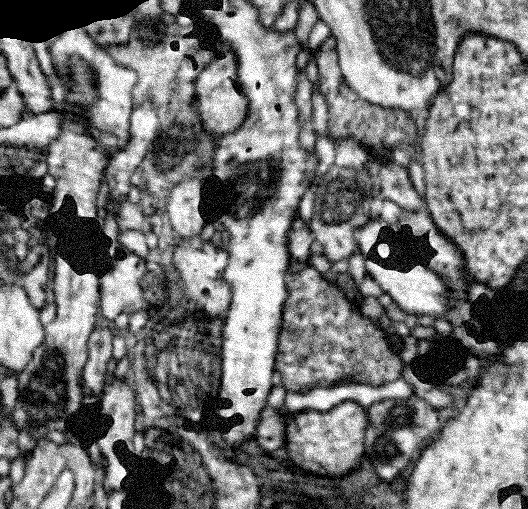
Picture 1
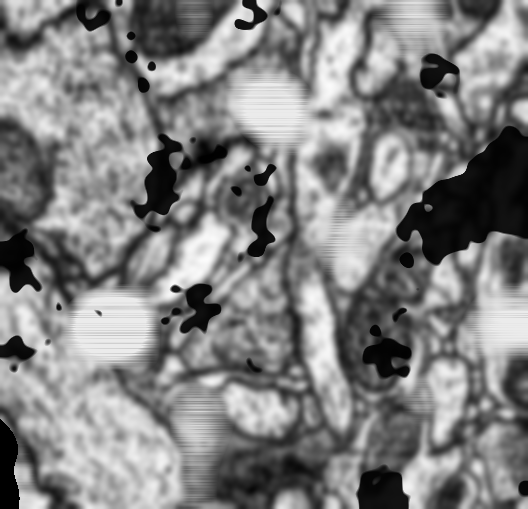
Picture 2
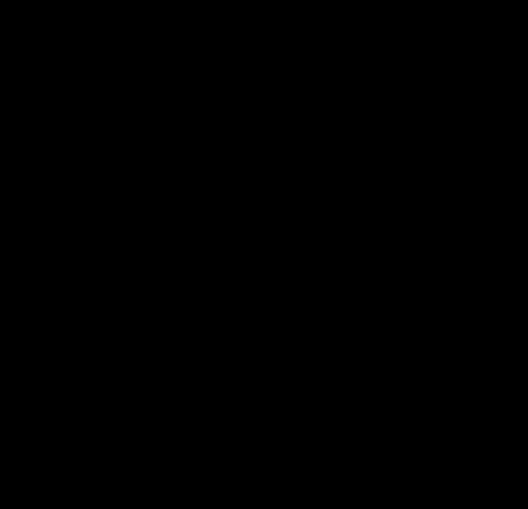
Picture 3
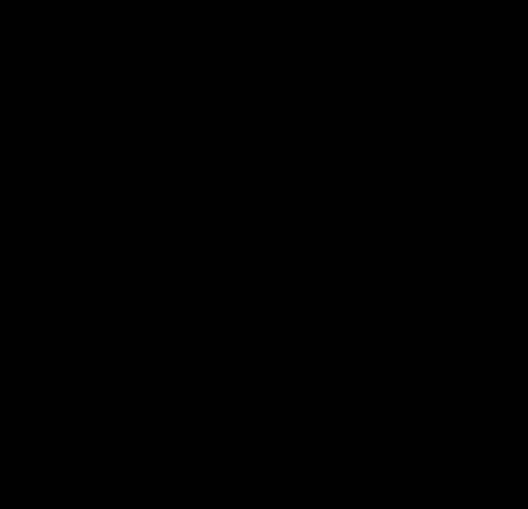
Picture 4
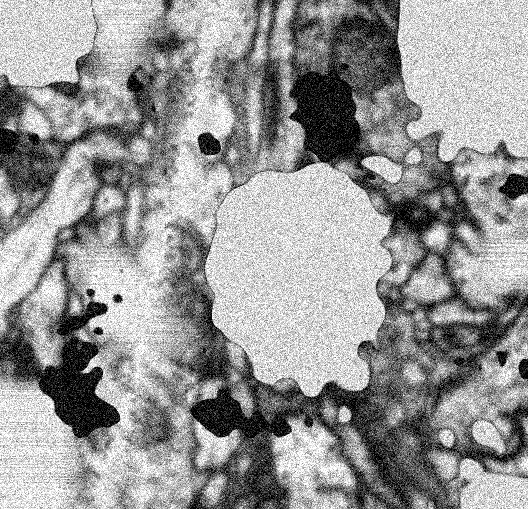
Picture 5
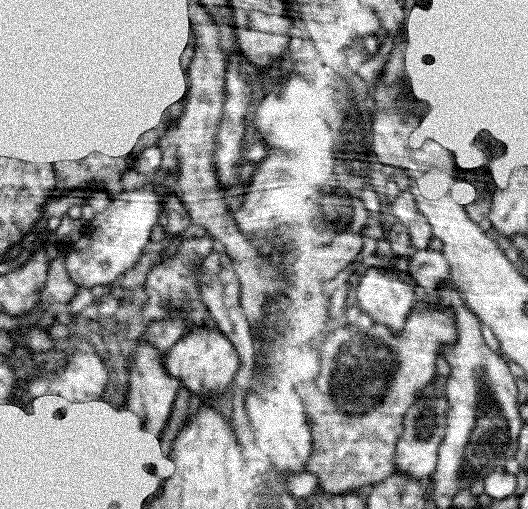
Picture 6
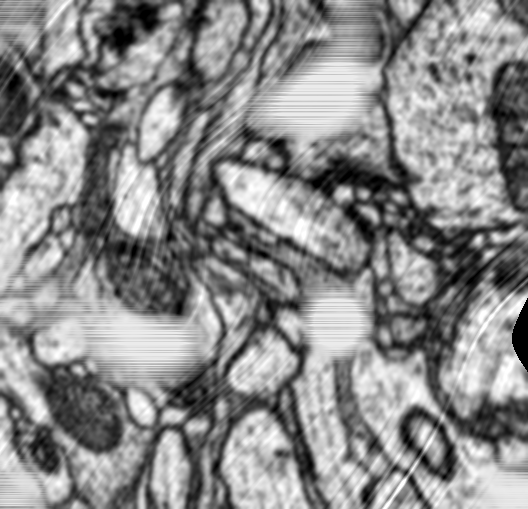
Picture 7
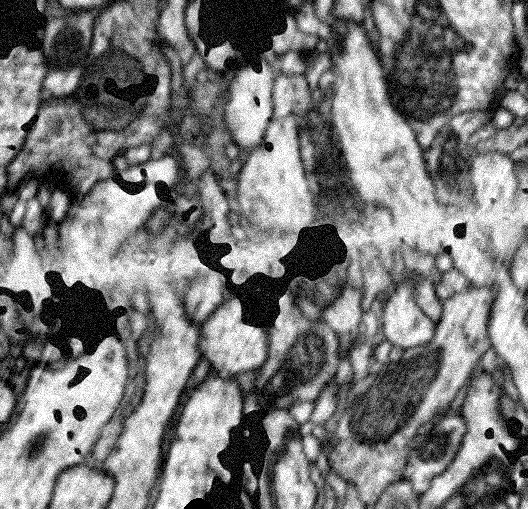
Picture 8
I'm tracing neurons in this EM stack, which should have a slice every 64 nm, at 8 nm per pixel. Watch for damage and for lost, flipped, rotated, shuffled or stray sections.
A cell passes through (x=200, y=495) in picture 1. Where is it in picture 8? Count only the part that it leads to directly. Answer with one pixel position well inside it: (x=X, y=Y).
(x=384, y=411)

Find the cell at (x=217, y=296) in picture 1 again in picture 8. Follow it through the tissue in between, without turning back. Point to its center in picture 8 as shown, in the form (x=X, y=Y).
(x=276, y=198)

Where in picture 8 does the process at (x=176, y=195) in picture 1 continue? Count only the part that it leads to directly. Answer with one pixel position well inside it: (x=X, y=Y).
(x=249, y=108)

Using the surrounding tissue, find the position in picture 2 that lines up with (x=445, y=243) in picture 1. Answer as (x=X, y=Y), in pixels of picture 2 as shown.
(x=136, y=240)

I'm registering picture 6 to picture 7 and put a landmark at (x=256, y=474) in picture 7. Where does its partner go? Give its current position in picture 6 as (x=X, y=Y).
(x=207, y=465)

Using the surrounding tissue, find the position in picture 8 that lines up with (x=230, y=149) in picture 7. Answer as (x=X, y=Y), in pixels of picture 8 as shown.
(x=161, y=152)

